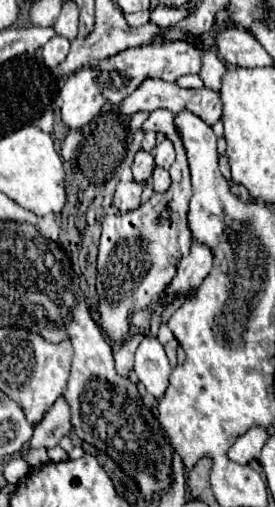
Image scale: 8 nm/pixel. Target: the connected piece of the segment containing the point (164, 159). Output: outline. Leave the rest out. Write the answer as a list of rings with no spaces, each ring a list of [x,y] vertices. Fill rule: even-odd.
[[[168,139],[160,141],[160,145],[156,145],[156,149],[154,149],[152,155],[154,155],[154,159],[156,159],[156,165],[158,165],[158,167],[164,167],[164,169],[170,169],[170,165],[172,165],[172,161],[174,161],[174,157],[176,157],[174,147],[172,147],[172,143],[170,143]]]

